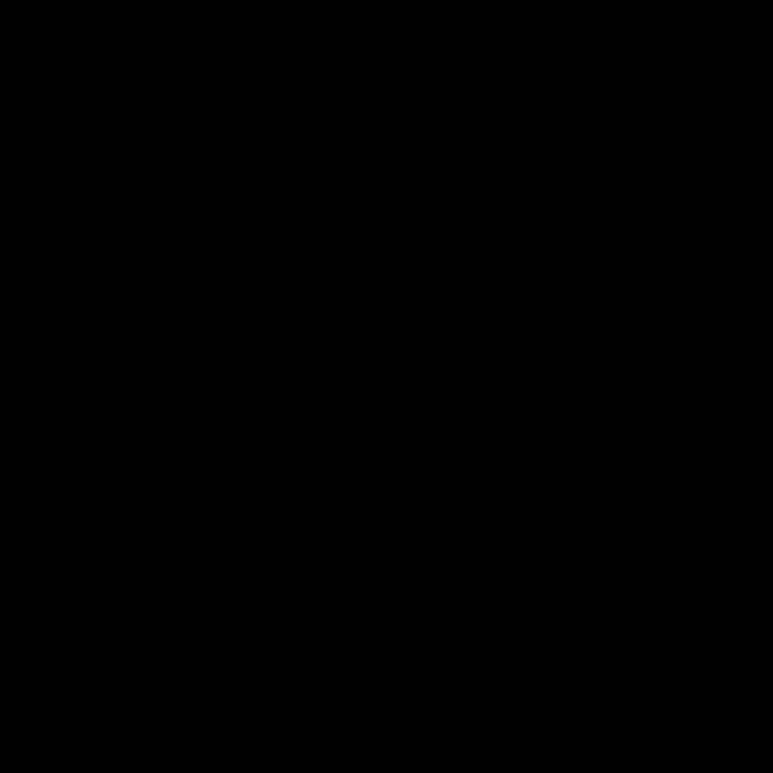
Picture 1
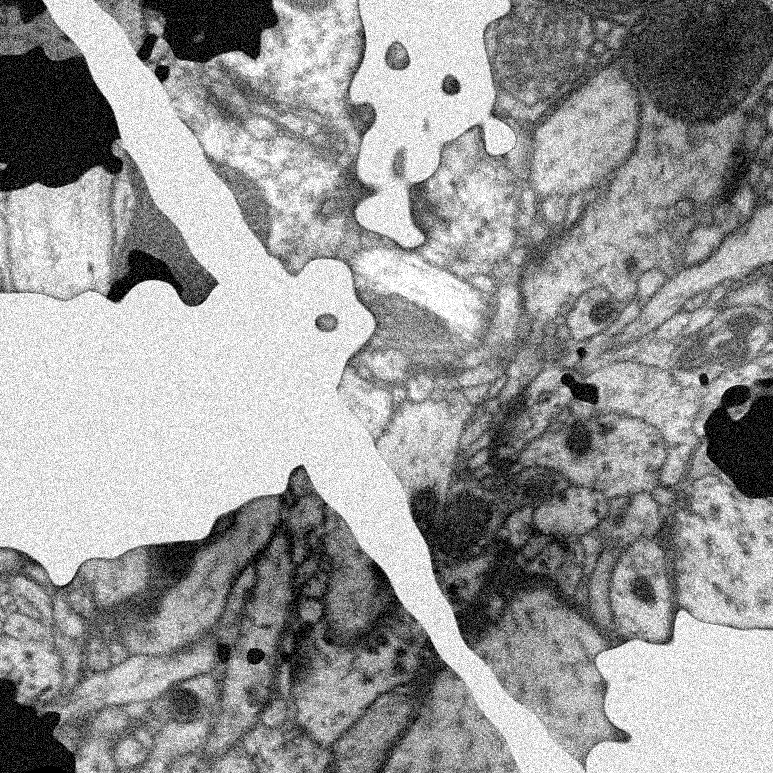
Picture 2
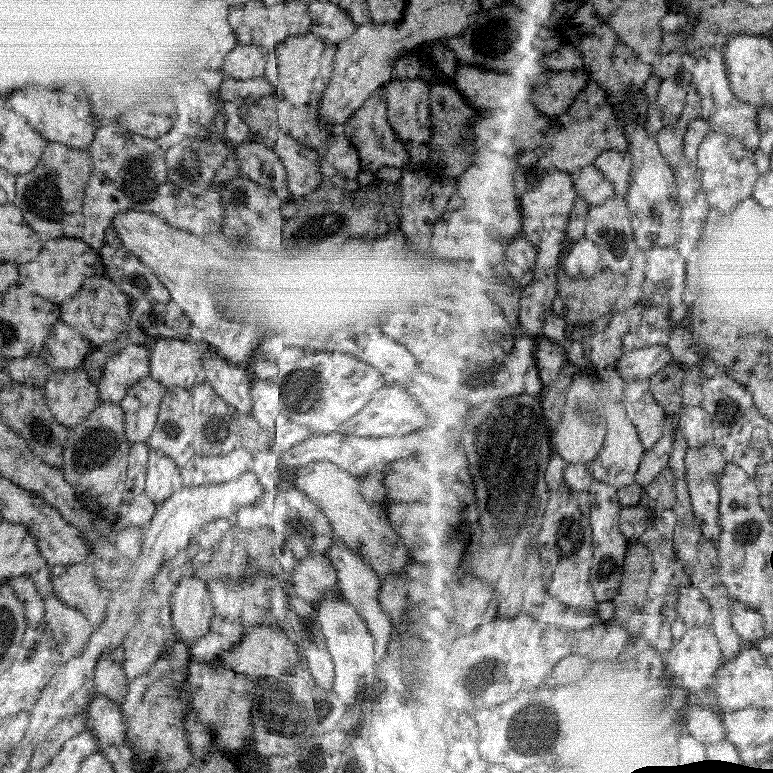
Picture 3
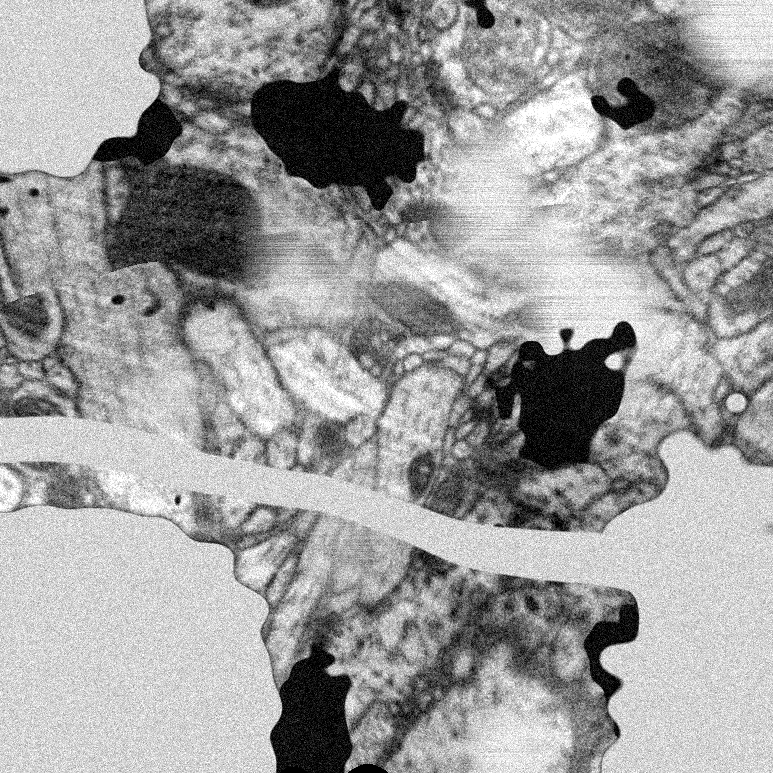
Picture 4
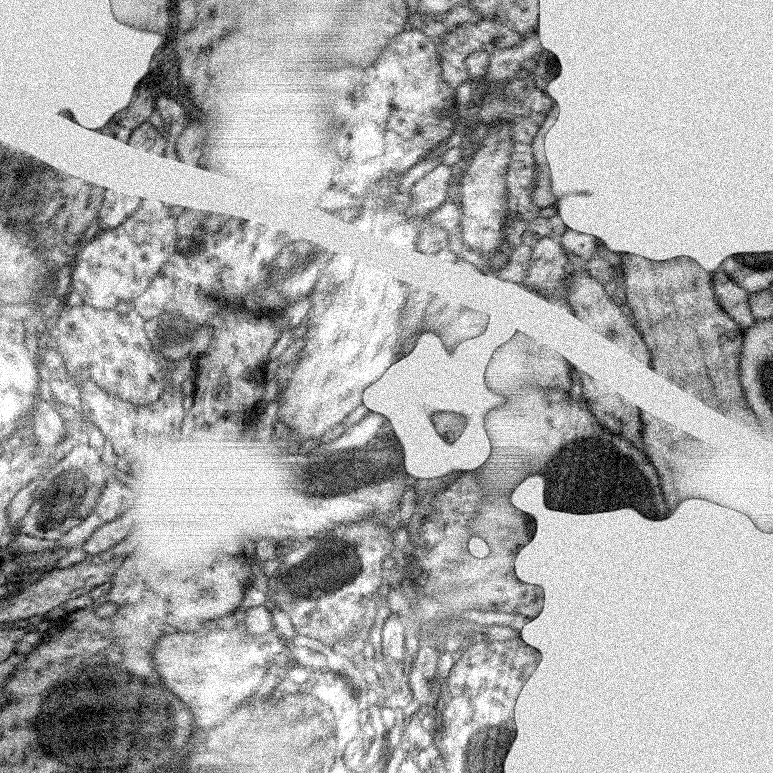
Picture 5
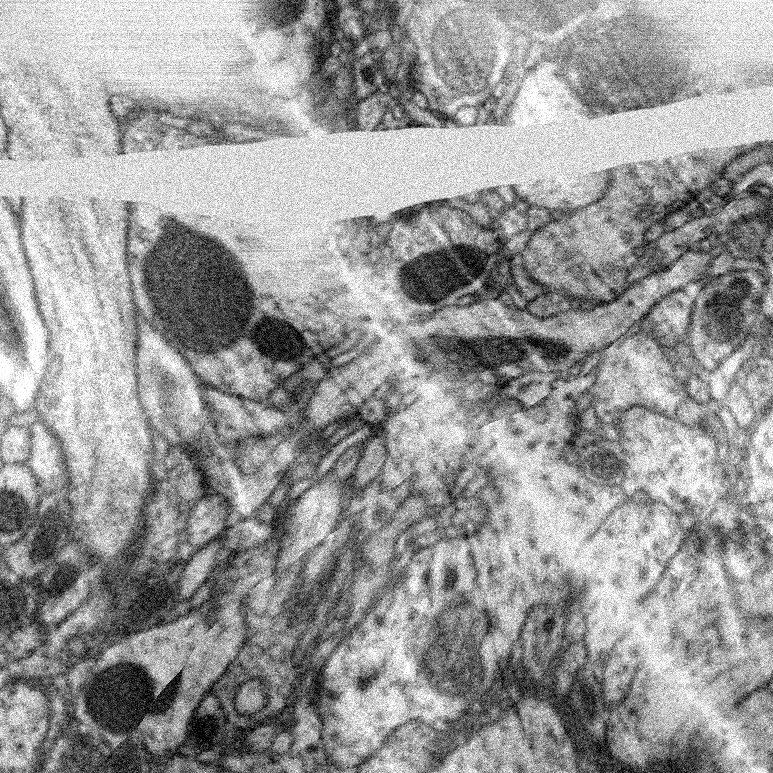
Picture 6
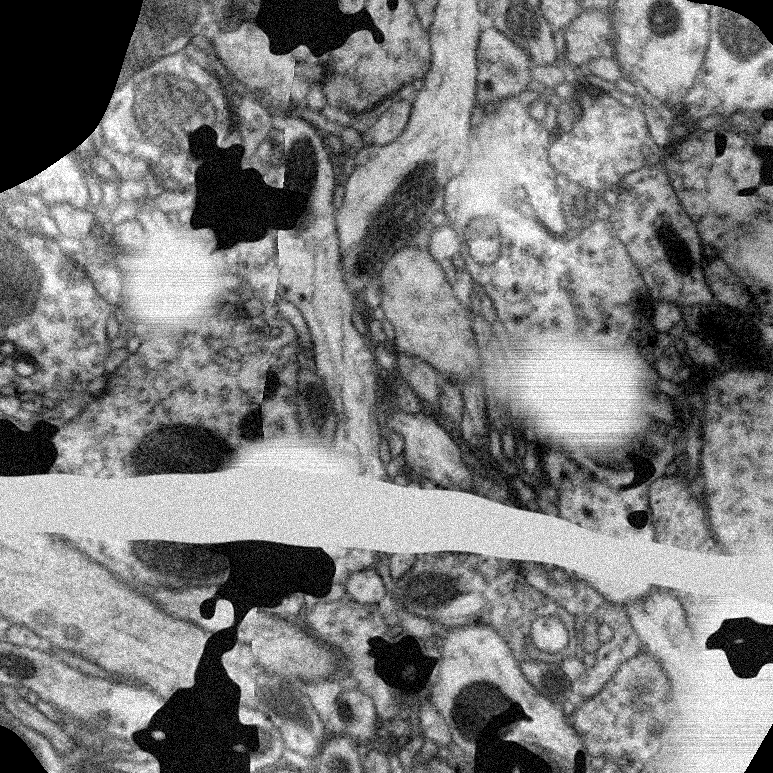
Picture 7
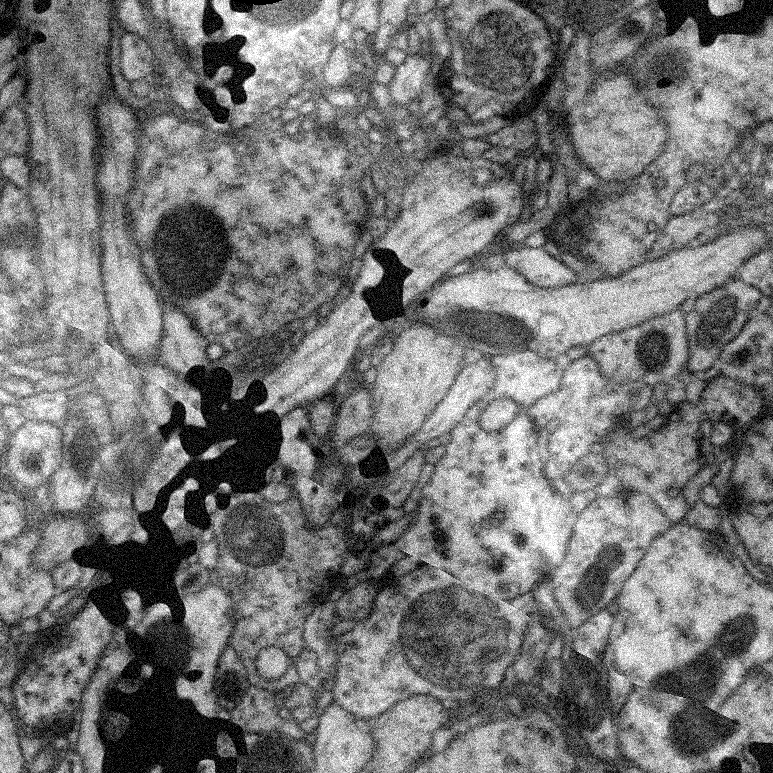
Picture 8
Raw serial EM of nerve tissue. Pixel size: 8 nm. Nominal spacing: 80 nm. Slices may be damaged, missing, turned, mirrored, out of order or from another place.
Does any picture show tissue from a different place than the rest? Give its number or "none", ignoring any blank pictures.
3

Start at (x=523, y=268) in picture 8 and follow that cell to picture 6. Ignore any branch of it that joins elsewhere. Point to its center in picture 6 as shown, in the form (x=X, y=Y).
(x=552, y=304)

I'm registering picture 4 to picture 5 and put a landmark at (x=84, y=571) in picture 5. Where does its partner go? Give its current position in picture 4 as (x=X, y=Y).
(x=738, y=210)

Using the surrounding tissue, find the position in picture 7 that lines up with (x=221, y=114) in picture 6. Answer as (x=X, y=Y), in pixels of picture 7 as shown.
(x=69, y=388)

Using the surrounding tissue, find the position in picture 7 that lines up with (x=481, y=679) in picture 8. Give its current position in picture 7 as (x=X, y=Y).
(x=672, y=422)

